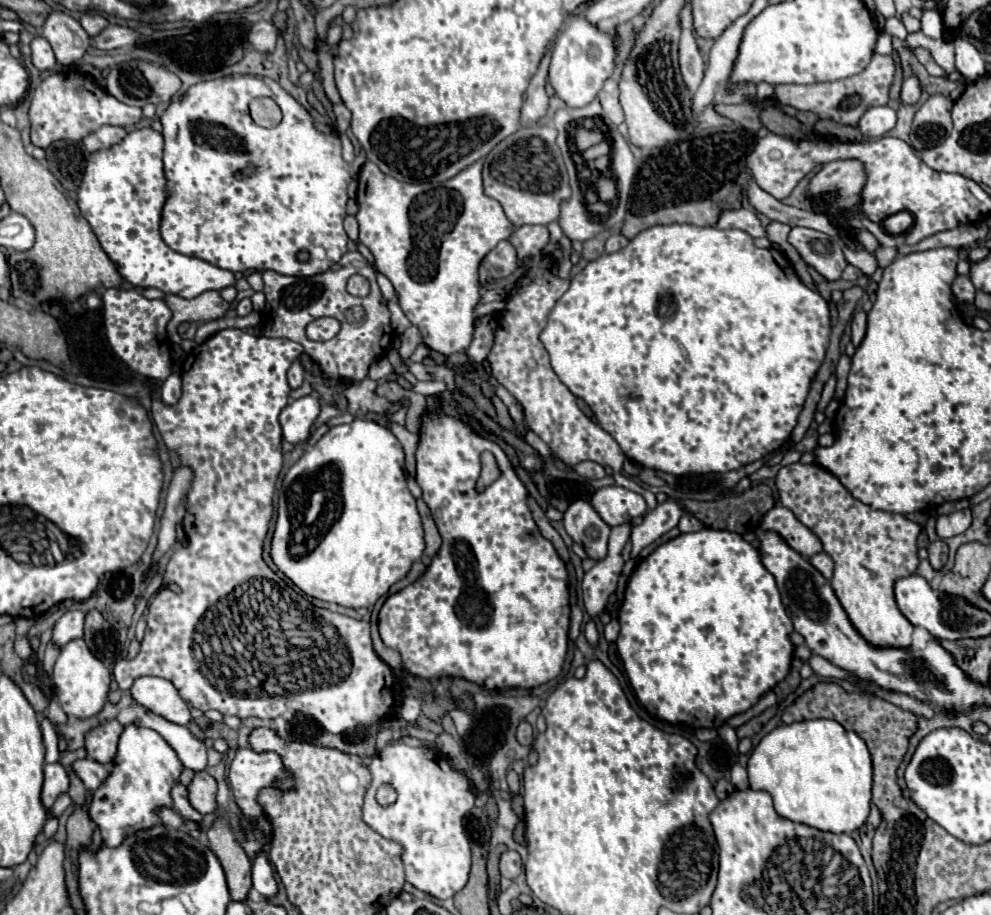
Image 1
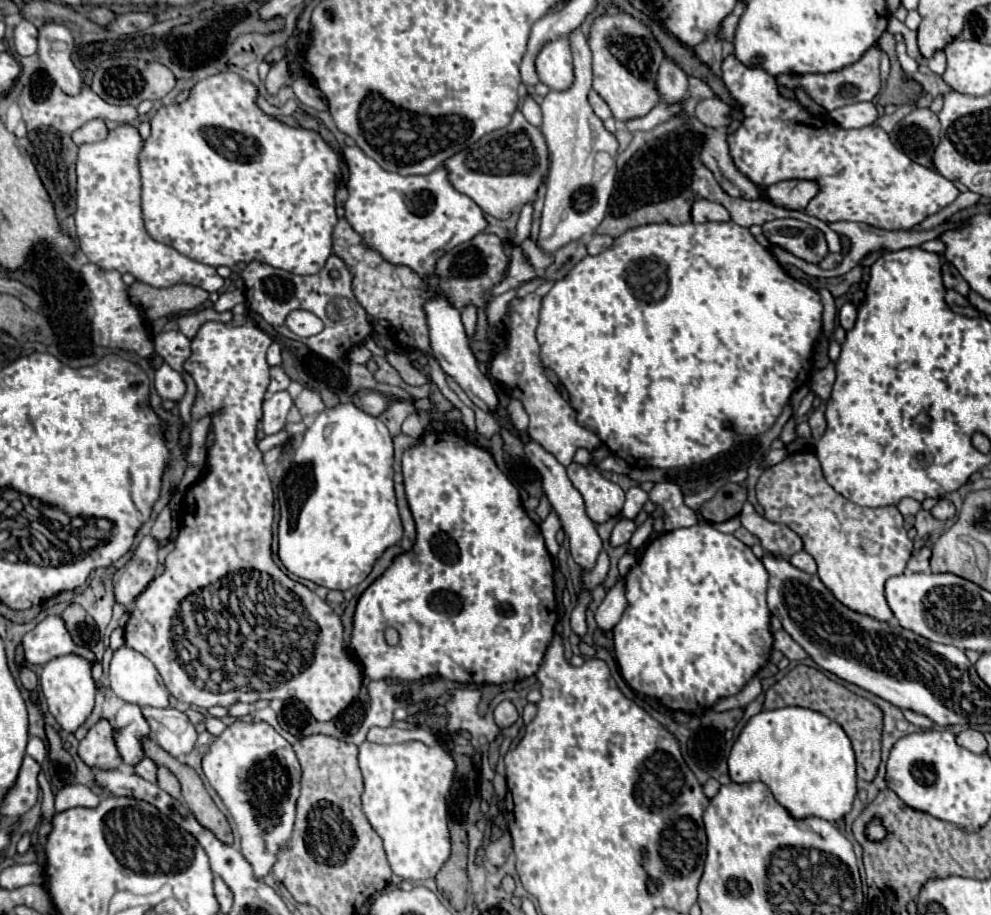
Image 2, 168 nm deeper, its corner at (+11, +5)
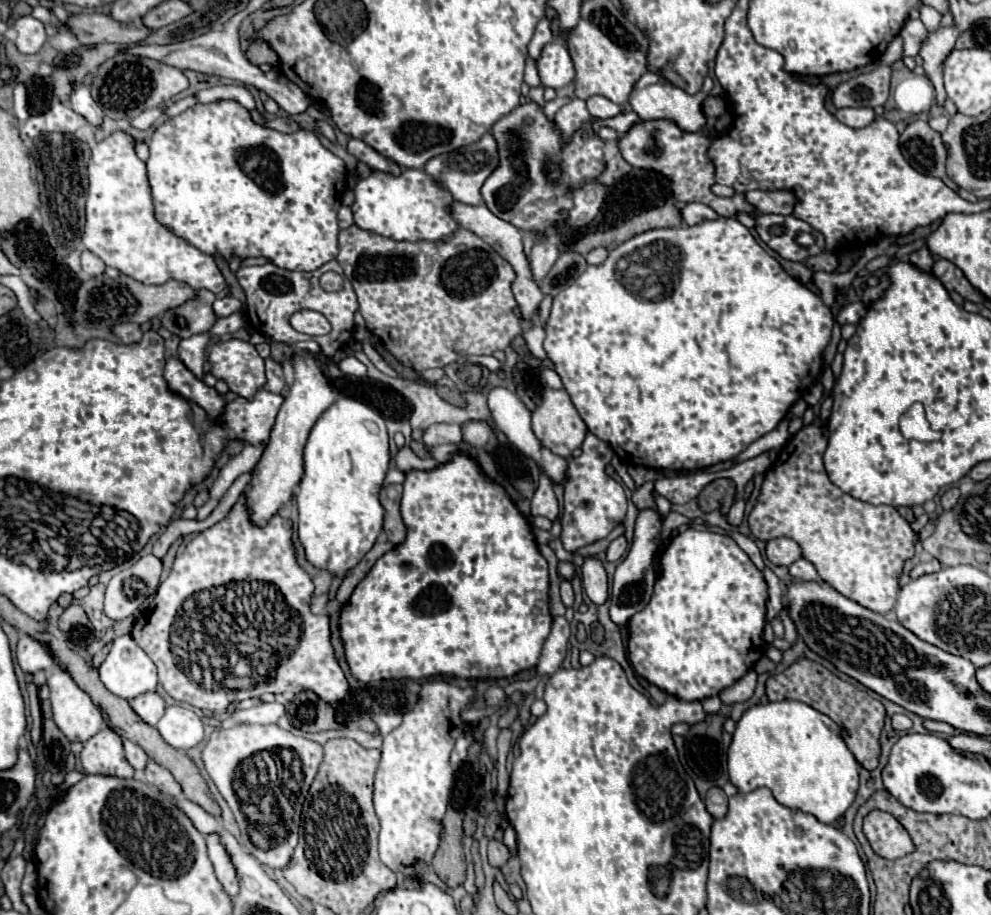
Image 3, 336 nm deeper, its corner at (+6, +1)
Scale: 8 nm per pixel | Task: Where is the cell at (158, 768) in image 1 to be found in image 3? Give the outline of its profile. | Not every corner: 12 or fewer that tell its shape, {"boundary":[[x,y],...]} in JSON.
{"boundary":[[158,691],[130,699],[130,705],[150,725],[164,715],[166,703]]}

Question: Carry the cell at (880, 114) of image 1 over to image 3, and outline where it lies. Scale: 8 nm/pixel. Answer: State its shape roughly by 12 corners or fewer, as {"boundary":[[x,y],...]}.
{"boundary":[[838,109],[836,119],[860,129],[876,119],[874,109]]}

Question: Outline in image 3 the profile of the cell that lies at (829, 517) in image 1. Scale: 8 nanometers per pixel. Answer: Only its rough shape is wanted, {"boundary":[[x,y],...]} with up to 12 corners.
{"boundary":[[828,429],[778,451],[748,515],[886,615],[916,533],[828,479]]}

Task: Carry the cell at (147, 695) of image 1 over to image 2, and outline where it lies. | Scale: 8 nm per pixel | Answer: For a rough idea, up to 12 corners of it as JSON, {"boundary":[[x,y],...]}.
{"boundary":[[123,645],[109,667],[111,689],[139,707],[169,707],[159,671]]}

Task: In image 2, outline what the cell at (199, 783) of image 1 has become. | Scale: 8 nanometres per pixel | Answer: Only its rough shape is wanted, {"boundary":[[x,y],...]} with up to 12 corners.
{"boundary":[[159,767],[157,785],[181,801],[181,783],[167,769]]}

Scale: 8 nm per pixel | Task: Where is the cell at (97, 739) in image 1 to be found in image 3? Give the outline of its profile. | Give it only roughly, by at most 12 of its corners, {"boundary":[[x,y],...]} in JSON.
{"boundary":[[102,727],[84,743],[86,773],[134,777],[120,735]]}

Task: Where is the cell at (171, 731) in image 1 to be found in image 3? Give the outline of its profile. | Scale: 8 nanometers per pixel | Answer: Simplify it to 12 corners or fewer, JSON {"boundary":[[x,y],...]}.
{"boundary":[[182,705],[166,707],[160,735],[174,749],[204,739],[202,719]]}

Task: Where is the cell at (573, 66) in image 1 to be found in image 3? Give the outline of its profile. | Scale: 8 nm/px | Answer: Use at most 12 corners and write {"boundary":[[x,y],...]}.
{"boundary":[[562,41],[544,45],[536,67],[544,87],[574,81],[574,63]]}

